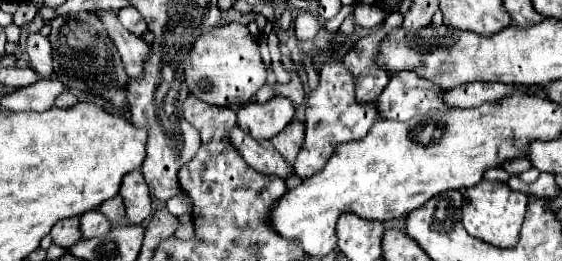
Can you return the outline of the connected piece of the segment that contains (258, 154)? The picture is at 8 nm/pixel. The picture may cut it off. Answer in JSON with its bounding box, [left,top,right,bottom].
[229,124,293,178]

